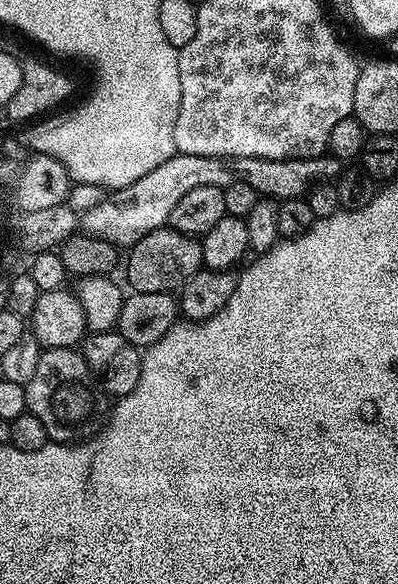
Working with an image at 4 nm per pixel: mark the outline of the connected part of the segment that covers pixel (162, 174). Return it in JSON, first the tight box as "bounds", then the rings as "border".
{"bounds":[81,152,343,247],"border":[[[175,152],[156,171],[148,171],[136,183],[115,189],[92,211],[81,214],[81,232],[96,239],[104,239],[119,247],[134,245],[144,235],[163,228],[169,222],[176,203],[195,187],[220,187],[226,189],[234,181],[247,181],[263,198],[287,201],[289,197],[302,197],[310,186],[334,179],[343,172],[343,162],[336,157],[323,155],[308,159],[260,159],[259,157],[205,157]]]}

